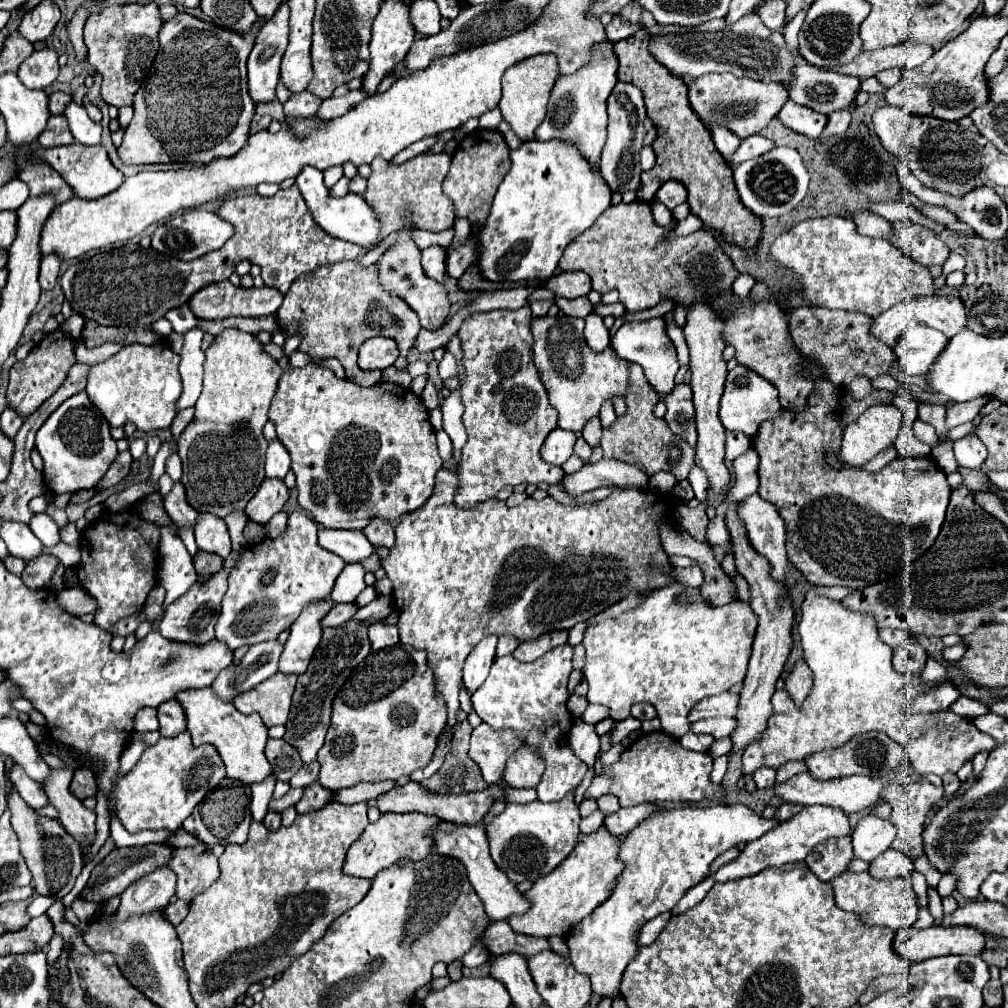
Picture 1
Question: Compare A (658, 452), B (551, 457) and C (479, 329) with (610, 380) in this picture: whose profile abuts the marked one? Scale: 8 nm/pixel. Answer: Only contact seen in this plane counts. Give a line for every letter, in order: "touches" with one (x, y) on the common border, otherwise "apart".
A: touches (628, 379)
B: touches (566, 429)
C: touches (538, 369)

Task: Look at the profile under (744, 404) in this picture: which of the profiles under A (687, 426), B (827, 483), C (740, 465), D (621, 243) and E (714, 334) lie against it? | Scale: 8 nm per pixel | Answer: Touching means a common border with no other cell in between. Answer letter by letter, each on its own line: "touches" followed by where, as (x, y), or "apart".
A: apart
B: touches (764, 421)
C: apart
D: touches (765, 379)
E: touches (719, 403)

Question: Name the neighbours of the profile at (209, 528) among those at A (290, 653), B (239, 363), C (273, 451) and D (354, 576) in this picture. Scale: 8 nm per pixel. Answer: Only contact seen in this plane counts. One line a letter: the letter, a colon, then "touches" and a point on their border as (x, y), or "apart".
A: apart
B: touches (212, 513)
C: apart
D: apart

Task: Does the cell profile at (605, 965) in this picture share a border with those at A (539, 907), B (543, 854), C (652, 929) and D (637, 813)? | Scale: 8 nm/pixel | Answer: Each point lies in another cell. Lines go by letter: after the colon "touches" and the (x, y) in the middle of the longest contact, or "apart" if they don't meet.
A: touches (613, 890)
B: apart
C: touches (647, 922)
D: touches (642, 821)

